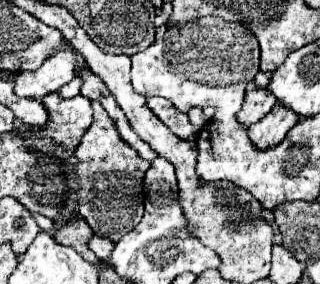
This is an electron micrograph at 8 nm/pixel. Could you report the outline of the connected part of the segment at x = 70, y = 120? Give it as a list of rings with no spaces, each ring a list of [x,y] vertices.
[[[52,92],[44,96],[44,106],[50,112],[50,124],[32,130],[40,132],[42,136],[50,136],[74,150],[92,122],[90,100],[82,94],[74,98],[62,98],[60,94]]]

